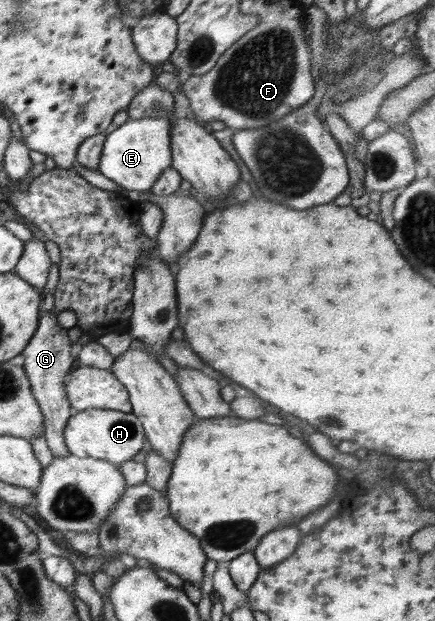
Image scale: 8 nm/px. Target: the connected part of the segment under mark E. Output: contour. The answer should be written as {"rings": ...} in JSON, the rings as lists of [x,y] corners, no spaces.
{"rings":[[[128,119],[106,136],[97,170],[116,181],[121,189],[148,191],[167,168],[172,167],[171,127],[168,119]]]}

